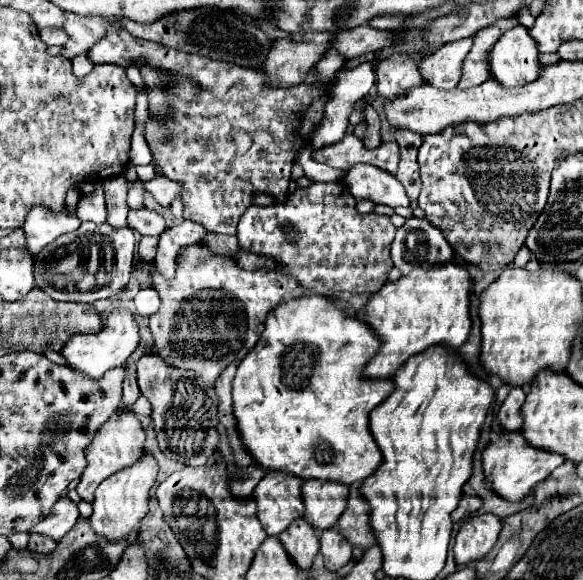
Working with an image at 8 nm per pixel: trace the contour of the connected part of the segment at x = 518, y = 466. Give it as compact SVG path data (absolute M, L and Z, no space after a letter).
M503 431L483 451L485 477L491 481L493 491L507 501L519 501L527 497L533 491L535 483L549 477L561 463L565 463L563 455L553 455L549 451L539 451L539 447L531 447L527 439L523 439L521 431Z

